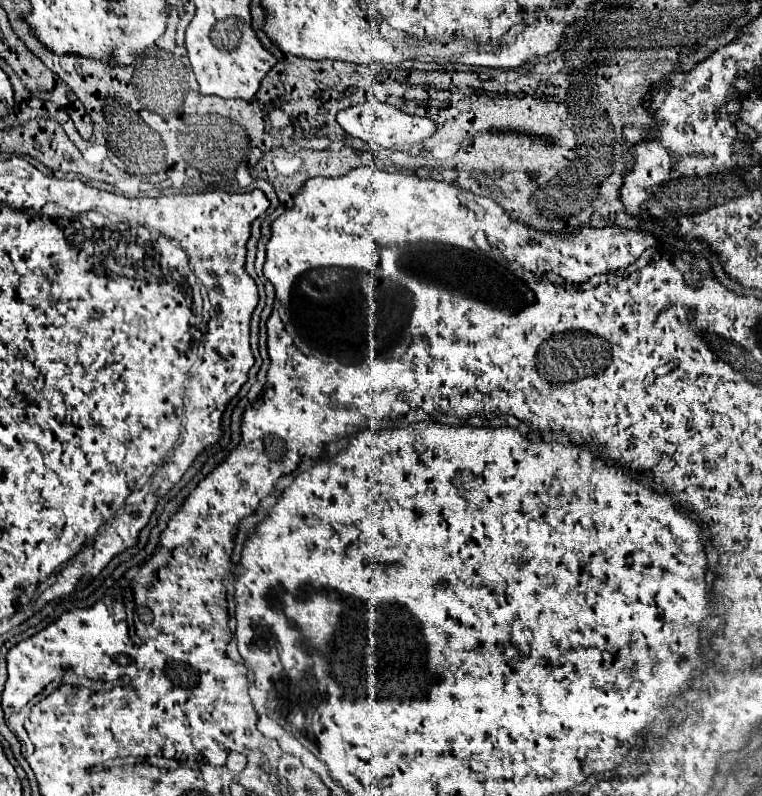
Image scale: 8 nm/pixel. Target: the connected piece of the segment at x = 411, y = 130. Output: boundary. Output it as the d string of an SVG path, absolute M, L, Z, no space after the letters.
M367 101L355 107L349 107L337 115L337 123L351 135L365 139L365 142L381 147L395 147L395 145L413 145L427 141L435 131L437 125L433 125L431 119L425 117L411 117L391 105L379 103L379 101Z

